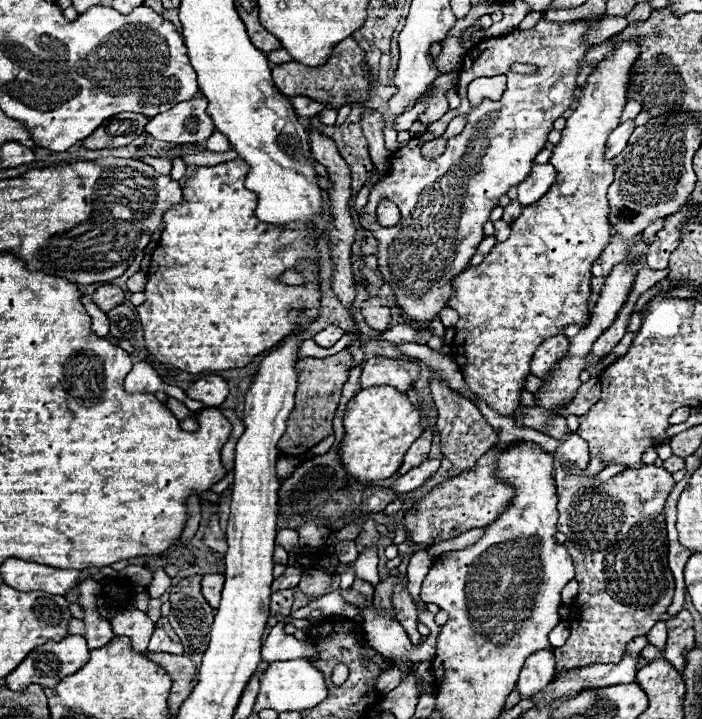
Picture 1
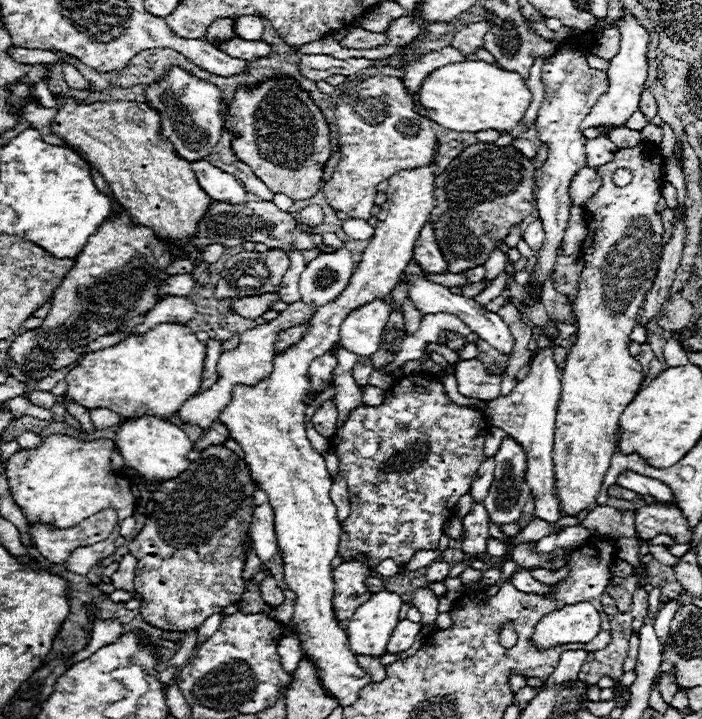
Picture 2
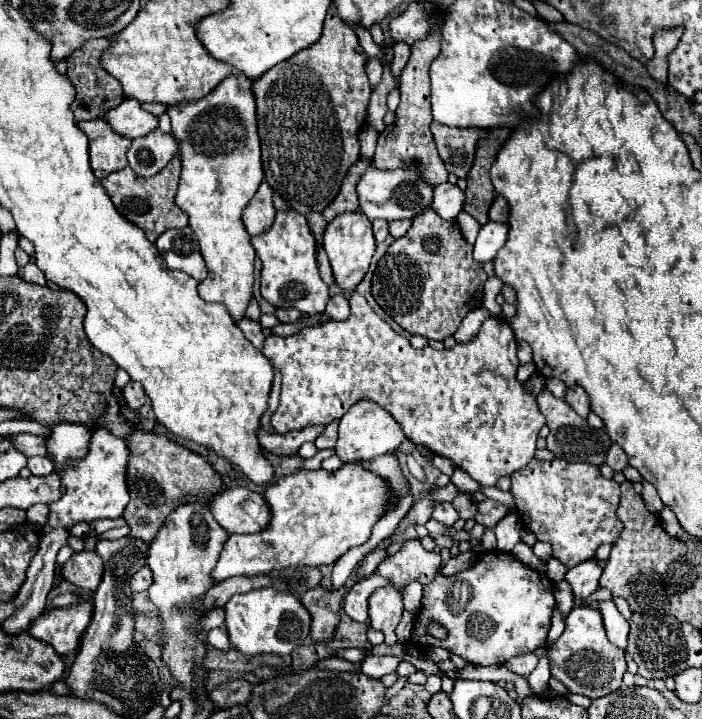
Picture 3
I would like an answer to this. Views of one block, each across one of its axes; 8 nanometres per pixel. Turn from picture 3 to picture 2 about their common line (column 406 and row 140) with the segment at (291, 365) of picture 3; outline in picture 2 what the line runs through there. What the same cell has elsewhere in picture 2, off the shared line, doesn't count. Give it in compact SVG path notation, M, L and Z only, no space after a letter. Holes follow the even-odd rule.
M374 76L374 78L362 80L358 86L342 94L342 102L336 106L336 126L340 134L338 142L342 146L342 160L332 180L322 188L322 194L334 210L342 210L350 218L368 220L372 216L374 196L378 192L376 186L400 170L412 170L412 168L422 168L422 166L432 164L434 154L438 150L436 146L438 138L434 130L430 128L430 120L414 112L412 96L402 86L402 80L392 78L392 76Z

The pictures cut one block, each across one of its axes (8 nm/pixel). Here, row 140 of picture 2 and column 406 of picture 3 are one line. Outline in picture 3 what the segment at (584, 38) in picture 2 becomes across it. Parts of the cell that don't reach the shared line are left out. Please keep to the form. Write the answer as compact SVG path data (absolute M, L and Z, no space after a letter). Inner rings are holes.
M408 540L400 552L388 556L378 566L378 574L390 580L394 586L406 586L412 582L430 584L438 574L440 564L440 554L424 550L420 540Z

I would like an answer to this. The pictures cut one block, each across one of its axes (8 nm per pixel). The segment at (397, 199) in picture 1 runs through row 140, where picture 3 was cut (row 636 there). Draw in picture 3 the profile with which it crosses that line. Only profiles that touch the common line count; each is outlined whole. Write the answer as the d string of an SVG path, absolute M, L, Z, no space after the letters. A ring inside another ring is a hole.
M482 552L476 562L454 576L438 574L436 580L424 586L422 608L416 616L410 642L420 650L440 646L464 658L474 666L504 664L510 658L534 652L546 642L554 612L552 582L540 582L542 574L518 562L510 552ZM438 620L448 628L448 638L436 640L426 634L426 624Z

